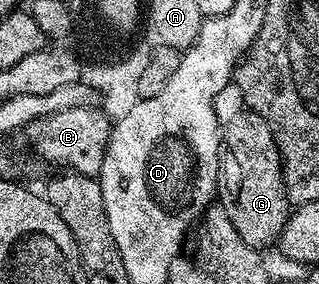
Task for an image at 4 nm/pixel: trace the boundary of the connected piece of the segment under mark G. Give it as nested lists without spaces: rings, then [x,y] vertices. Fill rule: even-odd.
[[[245,113],[236,115],[227,126],[225,123],[221,131],[217,197],[240,240],[249,246],[263,248],[273,242],[275,245],[281,239],[282,230],[291,216],[292,204],[286,195],[280,152],[268,124],[259,114]]]

